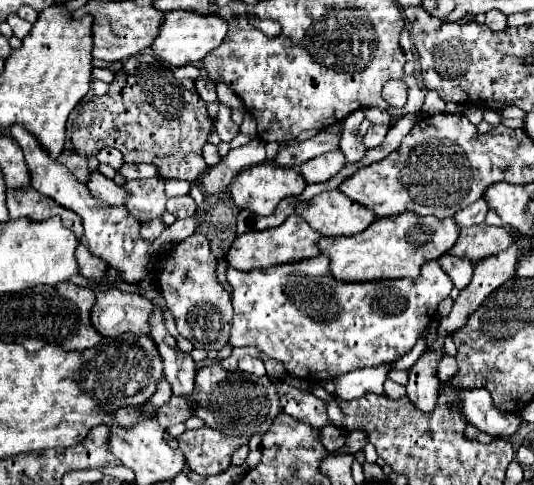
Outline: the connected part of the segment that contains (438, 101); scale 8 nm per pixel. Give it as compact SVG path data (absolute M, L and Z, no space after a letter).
M429 91L425 95L425 103L421 107L421 115L433 115L433 113L439 113L439 111L445 111L445 103L439 95L435 95L435 91Z

